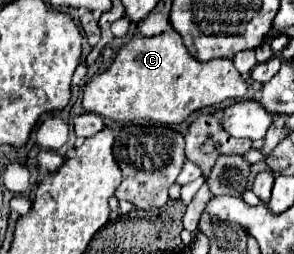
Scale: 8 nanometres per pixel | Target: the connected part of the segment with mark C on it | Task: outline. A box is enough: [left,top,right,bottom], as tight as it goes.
[82,30,246,126]

